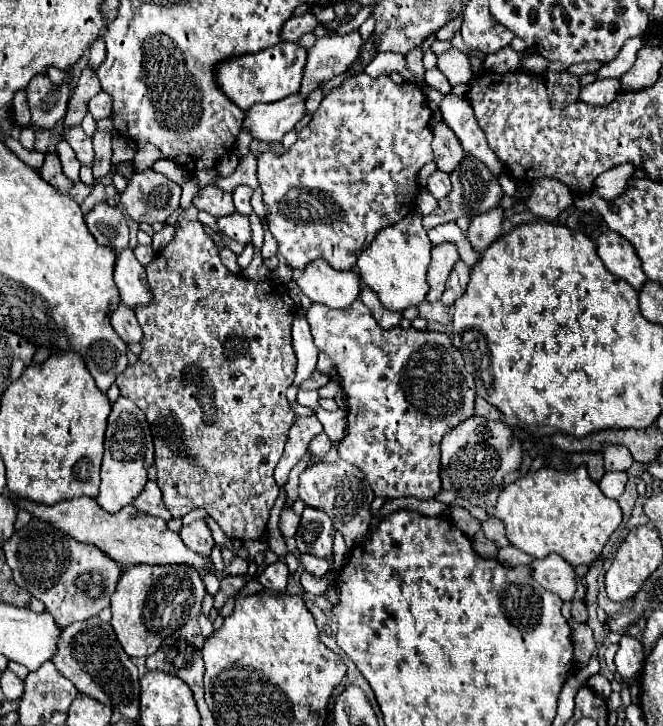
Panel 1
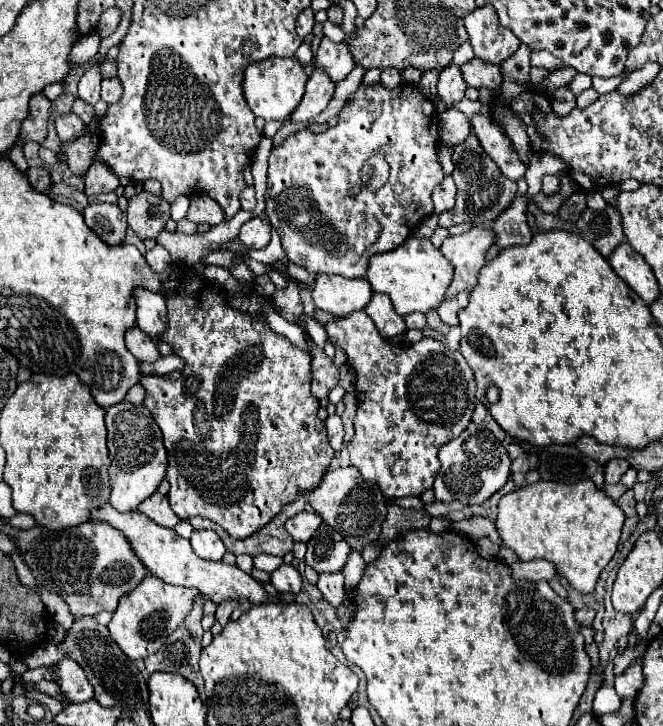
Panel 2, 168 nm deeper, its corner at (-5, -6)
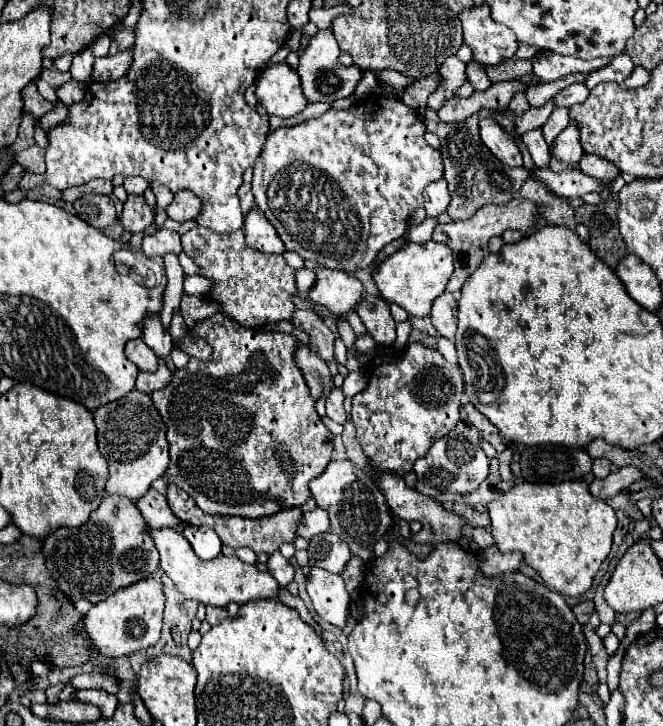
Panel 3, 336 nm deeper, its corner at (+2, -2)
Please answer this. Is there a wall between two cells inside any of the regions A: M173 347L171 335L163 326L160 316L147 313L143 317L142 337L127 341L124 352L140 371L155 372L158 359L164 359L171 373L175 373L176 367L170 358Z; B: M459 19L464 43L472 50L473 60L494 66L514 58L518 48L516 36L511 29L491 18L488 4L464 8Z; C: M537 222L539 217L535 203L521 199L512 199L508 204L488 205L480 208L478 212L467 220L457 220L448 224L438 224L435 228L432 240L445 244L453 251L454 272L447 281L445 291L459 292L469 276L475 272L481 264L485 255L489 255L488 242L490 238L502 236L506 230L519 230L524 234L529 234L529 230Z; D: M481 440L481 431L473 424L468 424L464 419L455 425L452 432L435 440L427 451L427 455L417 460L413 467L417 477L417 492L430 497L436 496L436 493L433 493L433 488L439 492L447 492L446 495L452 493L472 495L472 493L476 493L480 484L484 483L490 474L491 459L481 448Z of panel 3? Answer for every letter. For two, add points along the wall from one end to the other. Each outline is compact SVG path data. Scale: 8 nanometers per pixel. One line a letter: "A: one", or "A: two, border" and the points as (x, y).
A: two, border (142, 337), (144, 343), (158, 358)
B: one
C: one
D: one

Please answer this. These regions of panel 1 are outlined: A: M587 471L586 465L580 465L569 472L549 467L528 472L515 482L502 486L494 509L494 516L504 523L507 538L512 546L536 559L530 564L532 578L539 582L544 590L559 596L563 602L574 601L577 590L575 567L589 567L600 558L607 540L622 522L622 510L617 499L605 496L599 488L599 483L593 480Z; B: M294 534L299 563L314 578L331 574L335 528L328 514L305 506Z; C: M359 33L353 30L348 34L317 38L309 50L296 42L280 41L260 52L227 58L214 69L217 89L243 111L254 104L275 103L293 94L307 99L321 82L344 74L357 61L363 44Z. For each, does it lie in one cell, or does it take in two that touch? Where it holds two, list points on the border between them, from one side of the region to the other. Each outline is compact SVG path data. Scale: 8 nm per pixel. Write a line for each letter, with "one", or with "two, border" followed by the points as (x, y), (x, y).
A: two, border (536, 559), (553, 552), (566, 559), (574, 567)
B: two, border (299, 553), (310, 553), (316, 557), (331, 559)
C: two, border (307, 50), (306, 63), (302, 75), (303, 79), (298, 93)

